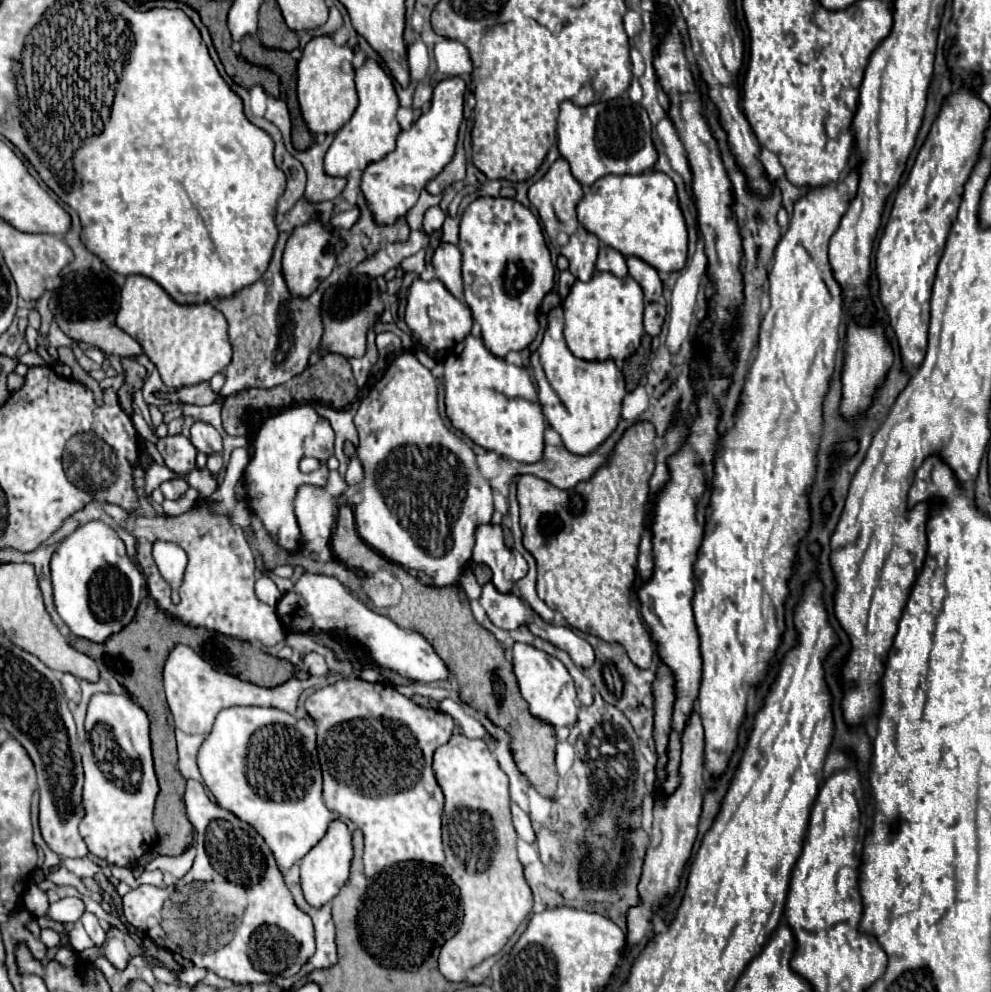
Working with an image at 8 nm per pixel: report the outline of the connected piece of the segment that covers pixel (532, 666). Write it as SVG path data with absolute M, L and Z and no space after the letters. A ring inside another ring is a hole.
M516 643L512 647L512 657L514 657L514 673L520 685L520 693L526 699L530 713L540 719L542 723L554 725L554 727L568 727L578 721L578 707L576 707L576 691L574 691L574 681L564 667L564 663L552 655L546 655L544 651Z

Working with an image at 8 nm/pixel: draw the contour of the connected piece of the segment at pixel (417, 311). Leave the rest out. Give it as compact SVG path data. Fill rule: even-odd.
M416 279L410 285L404 319L406 319L406 325L420 339L420 343L432 349L448 349L456 345L456 341L462 341L472 329L472 313L468 305L458 301L438 279L432 279L432 281Z

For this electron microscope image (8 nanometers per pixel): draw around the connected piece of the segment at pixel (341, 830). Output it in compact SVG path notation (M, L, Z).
M332 821L320 843L314 845L308 851L308 855L300 861L300 887L306 903L312 905L314 909L320 909L326 903L330 903L338 895L342 885L348 881L350 861L352 861L352 835L342 821Z

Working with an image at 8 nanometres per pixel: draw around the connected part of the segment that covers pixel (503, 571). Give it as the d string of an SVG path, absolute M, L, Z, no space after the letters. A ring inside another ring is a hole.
M480 525L476 533L476 545L472 559L492 569L492 583L496 591L510 593L518 581L518 573L528 573L528 563L520 559L520 567L512 561L512 553L504 545L502 529L498 525Z

